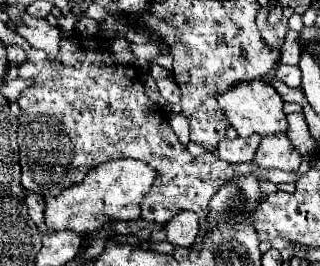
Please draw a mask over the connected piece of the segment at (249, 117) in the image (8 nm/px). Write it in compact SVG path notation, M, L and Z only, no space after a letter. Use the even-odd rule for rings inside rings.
M255 78L253 82L239 82L239 84L235 84L235 88L219 94L219 106L225 112L231 126L239 132L239 136L249 136L253 132L257 132L261 136L285 132L287 118L283 114L283 104L285 104L283 98L263 78Z

